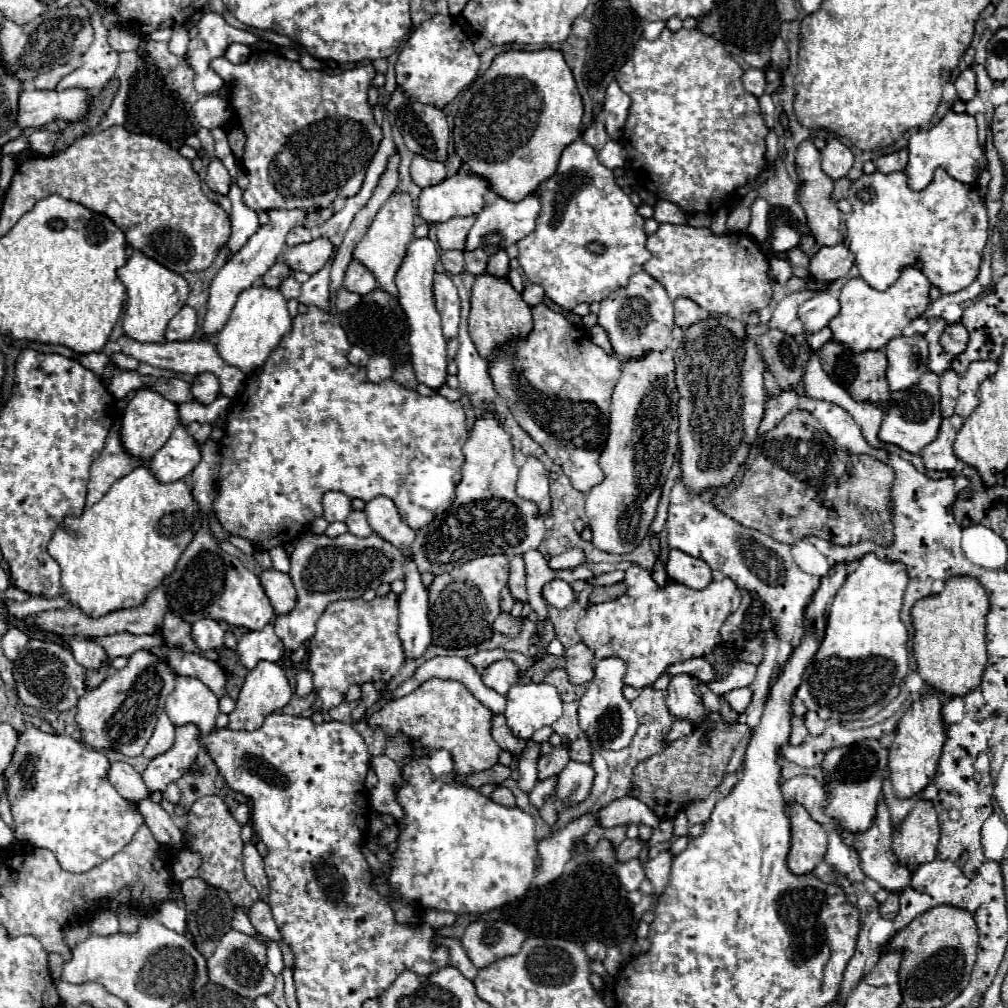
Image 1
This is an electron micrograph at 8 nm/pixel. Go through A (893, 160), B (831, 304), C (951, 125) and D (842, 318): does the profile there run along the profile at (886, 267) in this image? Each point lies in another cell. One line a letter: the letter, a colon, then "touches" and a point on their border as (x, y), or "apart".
A: touches (889, 171)
B: apart
C: touches (932, 178)
D: touches (897, 277)

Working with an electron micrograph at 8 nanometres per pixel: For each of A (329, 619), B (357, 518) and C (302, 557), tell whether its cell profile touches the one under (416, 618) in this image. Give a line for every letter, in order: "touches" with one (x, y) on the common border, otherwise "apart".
A: touches (398, 629)
B: apart
C: touches (404, 566)

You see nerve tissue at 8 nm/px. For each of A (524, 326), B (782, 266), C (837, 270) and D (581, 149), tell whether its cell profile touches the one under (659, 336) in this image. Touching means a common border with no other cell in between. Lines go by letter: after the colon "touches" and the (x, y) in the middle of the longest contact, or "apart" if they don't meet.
A: apart
B: apart
C: apart
D: touches (622, 287)

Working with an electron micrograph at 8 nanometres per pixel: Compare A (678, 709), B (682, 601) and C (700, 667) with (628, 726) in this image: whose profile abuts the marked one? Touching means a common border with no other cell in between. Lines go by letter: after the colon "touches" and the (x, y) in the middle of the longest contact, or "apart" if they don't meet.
A: apart
B: touches (622, 659)
C: apart

